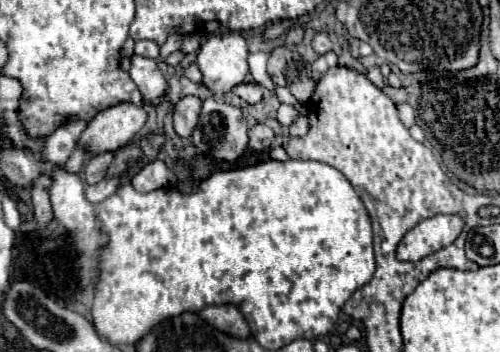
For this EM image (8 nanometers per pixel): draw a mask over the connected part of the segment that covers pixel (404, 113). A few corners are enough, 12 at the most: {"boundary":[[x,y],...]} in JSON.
{"boundary":[[397,104],[401,122],[411,128],[415,110],[409,104]]}

